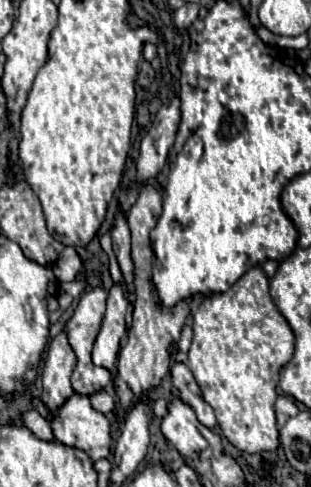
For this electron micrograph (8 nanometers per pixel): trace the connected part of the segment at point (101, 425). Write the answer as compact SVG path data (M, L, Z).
M74 393L58 409L50 409L50 407L46 407L42 403L40 397L32 397L32 405L50 423L50 429L52 429L54 437L60 443L64 443L68 447L84 449L92 457L92 461L98 461L102 457L108 457L108 453L110 453L110 441L112 441L112 437L110 437L110 421L102 413L98 413L98 411L94 411L90 407L88 397L82 397L82 395Z

